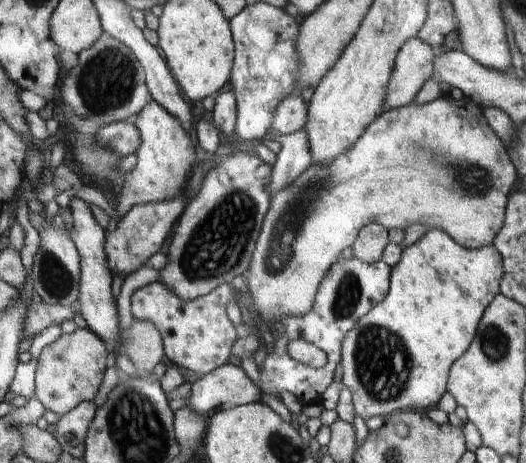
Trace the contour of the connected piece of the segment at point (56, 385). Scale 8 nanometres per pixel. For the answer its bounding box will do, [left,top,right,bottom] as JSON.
[35,328,110,416]

